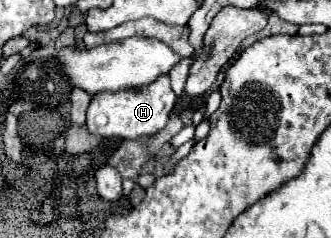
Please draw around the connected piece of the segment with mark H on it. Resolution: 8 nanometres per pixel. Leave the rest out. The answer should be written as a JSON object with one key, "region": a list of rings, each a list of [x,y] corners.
{"region":[[[163,74],[155,82],[119,92],[99,92],[87,108],[87,130],[101,138],[141,138],[157,134],[173,110],[173,90],[169,76]]]}

